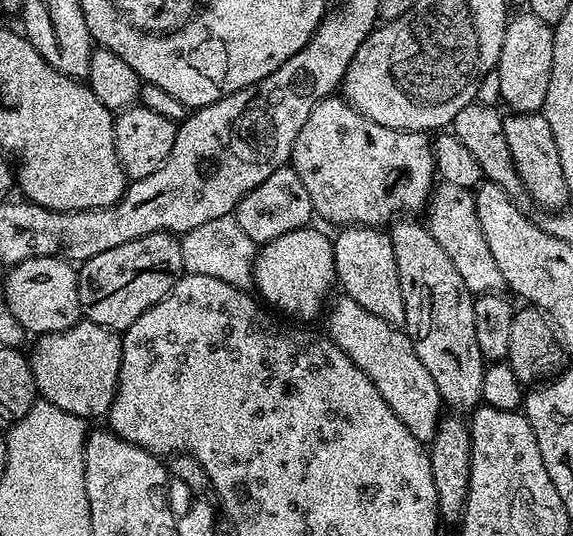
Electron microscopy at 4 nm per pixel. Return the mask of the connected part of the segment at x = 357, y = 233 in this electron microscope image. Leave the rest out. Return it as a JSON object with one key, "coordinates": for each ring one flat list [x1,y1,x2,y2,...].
{"coordinates":[[347,226,338,237,334,237,335,245,335,279,338,287,342,289,346,296,357,306,369,310,377,318,396,326,403,326,405,318,405,301,402,297,400,279,397,270,397,258,394,257,393,242,386,231,375,226]]}

